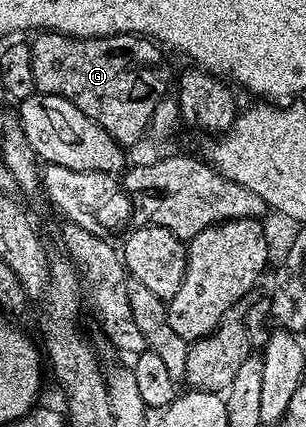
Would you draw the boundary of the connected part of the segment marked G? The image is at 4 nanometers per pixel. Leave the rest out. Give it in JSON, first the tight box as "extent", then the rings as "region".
{"extent":[29,31,173,147],"region":[[[39,31],[30,38],[29,44],[36,90],[69,99],[77,111],[89,115],[89,119],[97,122],[113,140],[124,147],[132,147],[142,137],[144,139],[154,107],[173,89],[171,65],[163,58],[164,50],[150,37],[129,33],[117,33],[109,37],[67,37],[64,33]]]}

